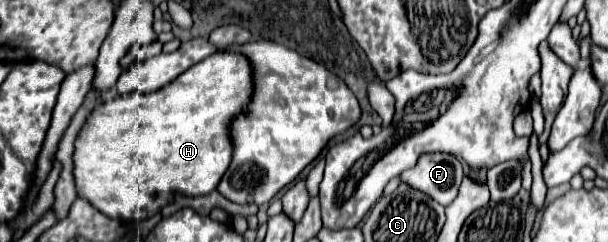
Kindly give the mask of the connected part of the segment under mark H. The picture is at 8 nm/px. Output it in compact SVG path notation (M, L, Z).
M216 52L208 58L204 58L202 62L194 64L184 74L180 74L174 82L166 84L164 88L160 88L152 94L132 92L132 94L116 96L114 100L100 104L90 114L90 124L84 126L86 130L82 130L82 134L80 134L82 138L76 138L76 142L74 142L74 180L76 180L78 194L82 194L92 206L96 206L106 216L110 216L114 220L133 222L152 218L156 212L160 212L160 208L164 208L166 204L172 204L176 194L182 194L182 196L206 196L206 194L210 194L212 190L216 190L216 186L222 180L222 174L228 170L230 158L234 154L234 146L232 146L232 138L230 138L230 124L234 122L234 118L238 114L246 112L252 92L254 92L254 82L252 82L252 64L250 64L250 60L240 52Z

